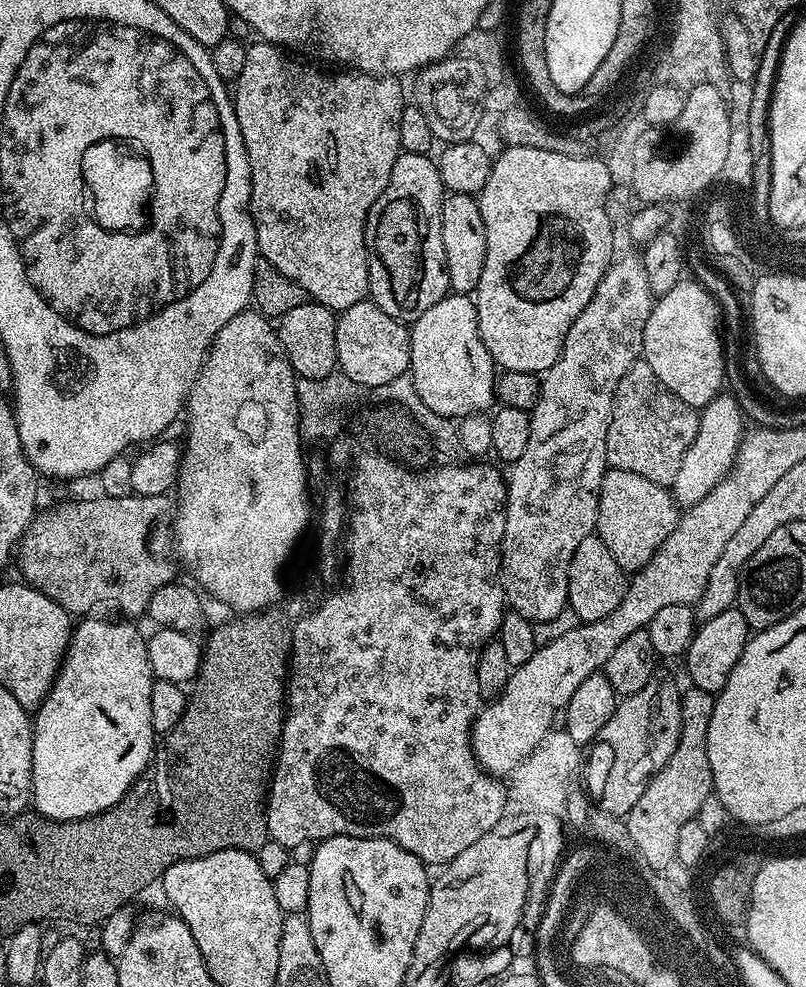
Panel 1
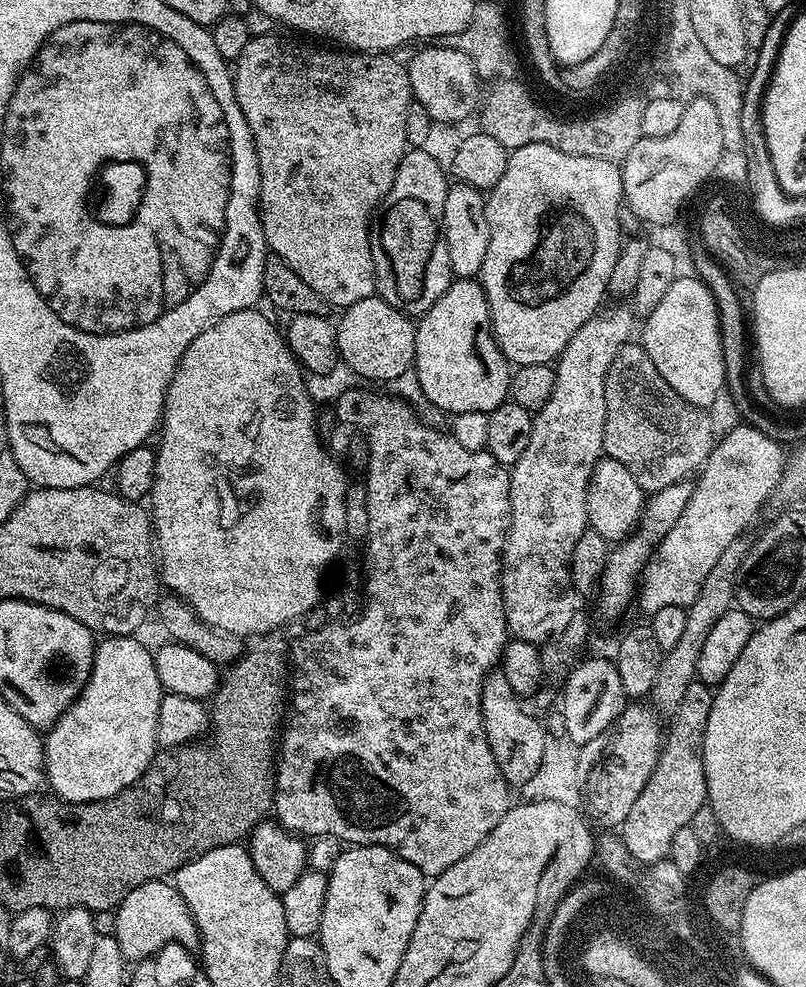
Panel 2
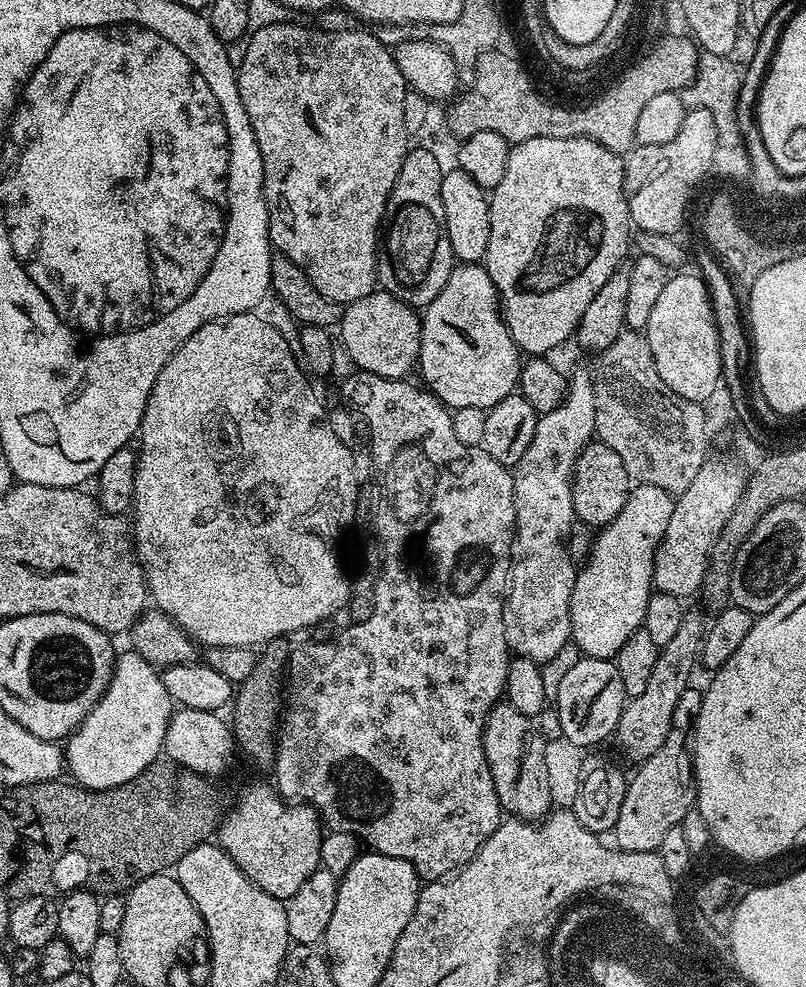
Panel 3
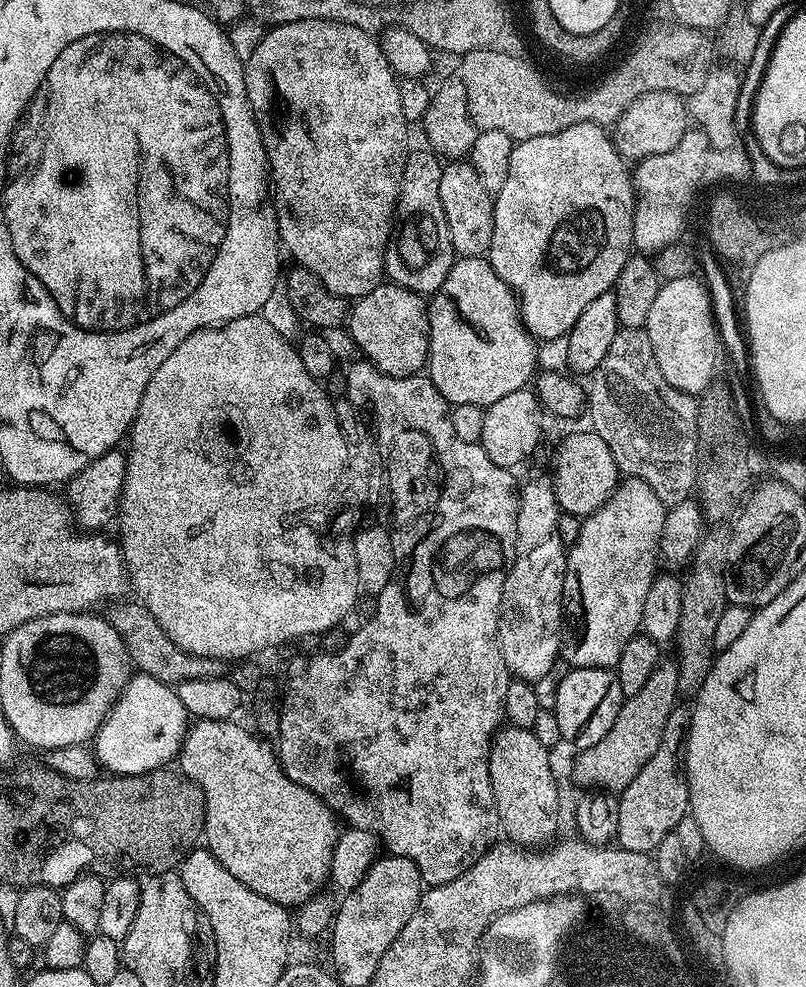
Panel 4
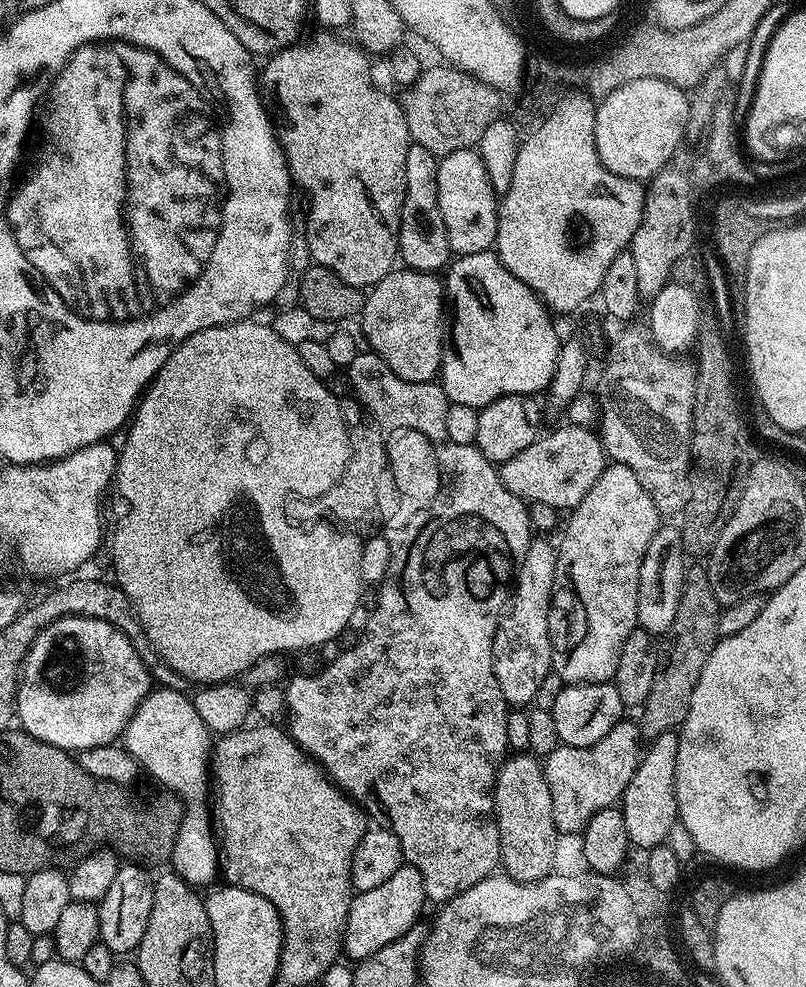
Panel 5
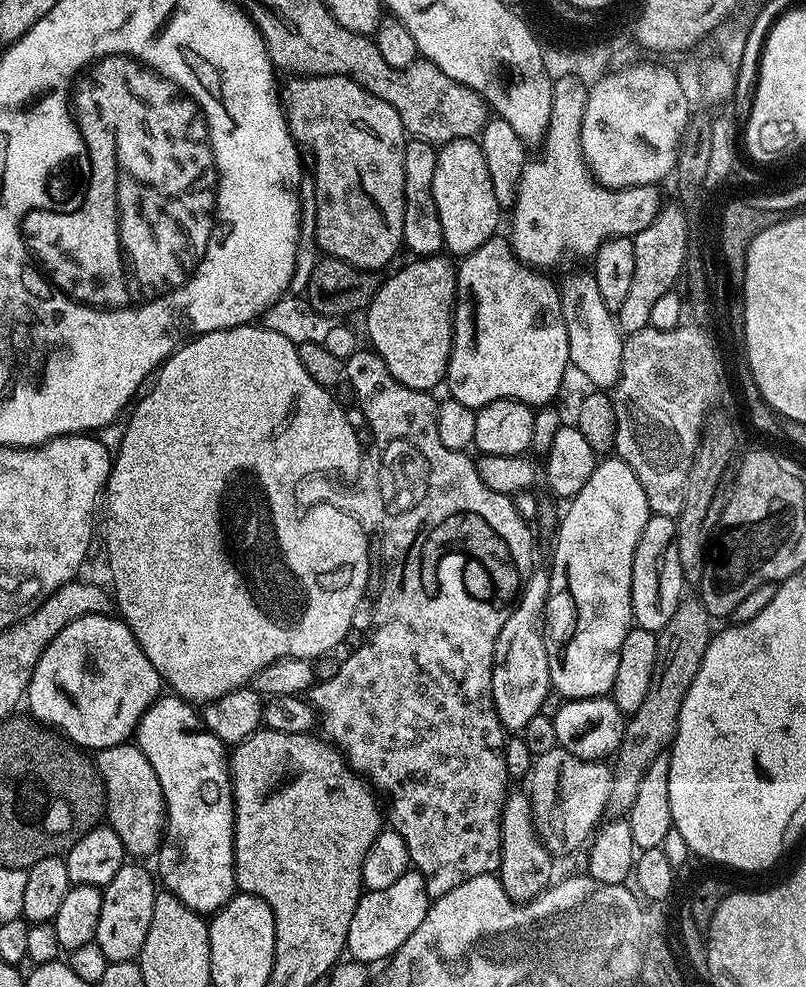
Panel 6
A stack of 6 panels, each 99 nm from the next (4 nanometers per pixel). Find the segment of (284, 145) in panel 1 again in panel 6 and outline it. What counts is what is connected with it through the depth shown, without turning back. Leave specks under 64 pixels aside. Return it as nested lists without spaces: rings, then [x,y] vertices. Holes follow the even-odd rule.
[[[300,74],[294,80],[283,81],[279,89],[281,105],[284,109],[284,115],[288,118],[288,129],[293,140],[305,153],[312,155],[312,167],[310,173],[316,180],[317,188],[317,246],[324,256],[333,256],[335,260],[346,262],[355,268],[365,270],[381,270],[396,256],[396,251],[401,251],[404,235],[402,234],[402,222],[404,221],[404,151],[409,142],[402,126],[402,118],[390,102],[375,96],[373,92],[367,89],[350,76],[328,76],[325,74]]]

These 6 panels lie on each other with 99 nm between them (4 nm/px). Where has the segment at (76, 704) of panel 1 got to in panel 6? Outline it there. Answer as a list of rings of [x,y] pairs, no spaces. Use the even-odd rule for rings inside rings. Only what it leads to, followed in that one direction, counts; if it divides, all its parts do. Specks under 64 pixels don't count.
[[[175,694],[161,695],[149,706],[146,714],[141,718],[140,725],[136,727],[134,733],[134,740],[142,750],[142,754],[146,754],[146,758],[150,758],[150,766],[154,766],[154,774],[158,774],[158,782],[162,786],[162,794],[164,795],[166,805],[166,831],[158,849],[158,857],[160,856],[159,879],[164,879],[163,887],[167,891],[173,892],[186,906],[190,906],[194,911],[201,914],[214,914],[226,901],[237,895],[238,892],[236,886],[236,859],[234,858],[234,846],[232,845],[232,832],[236,828],[236,807],[232,805],[232,778],[230,775],[230,764],[226,759],[226,746],[206,727],[201,713],[197,709],[195,712],[192,708],[195,707],[189,701]]]

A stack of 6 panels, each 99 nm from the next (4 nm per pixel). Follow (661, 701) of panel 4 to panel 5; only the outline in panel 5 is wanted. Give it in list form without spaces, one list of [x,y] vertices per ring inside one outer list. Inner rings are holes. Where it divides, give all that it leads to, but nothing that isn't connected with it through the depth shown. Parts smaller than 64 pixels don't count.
[[[621,718],[598,742],[585,748],[561,743],[543,761],[550,798],[554,802],[554,822],[561,833],[583,833],[584,827],[598,810],[613,807],[623,797],[642,755],[641,725]]]

